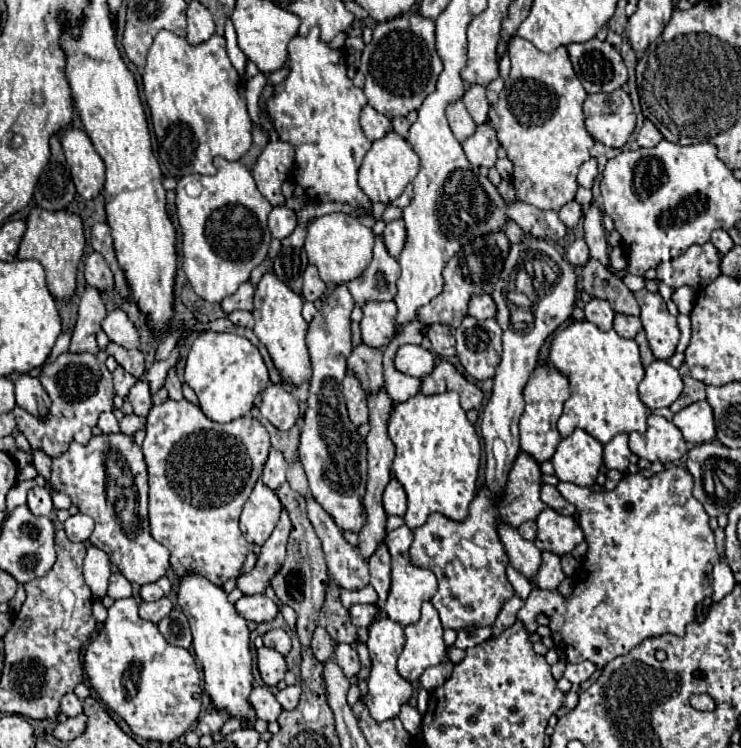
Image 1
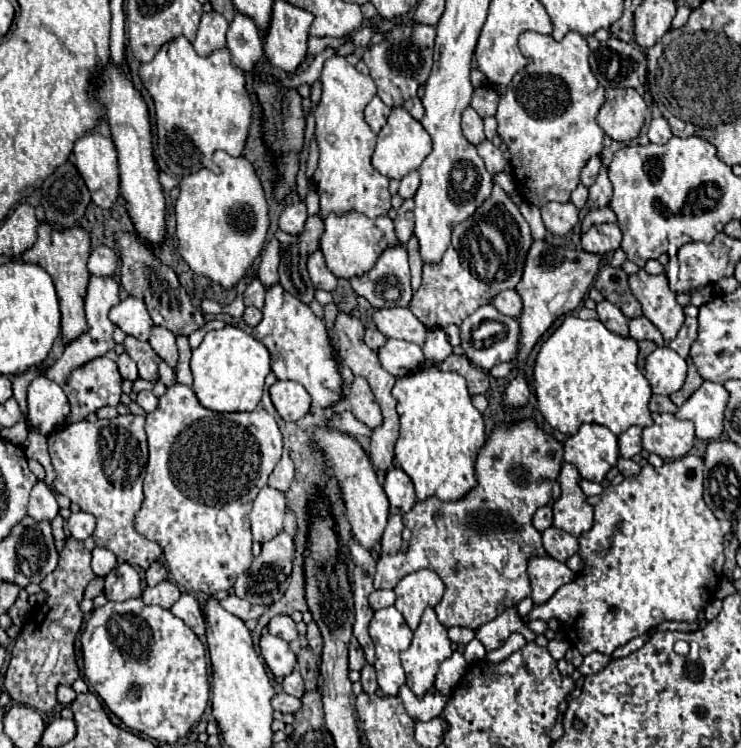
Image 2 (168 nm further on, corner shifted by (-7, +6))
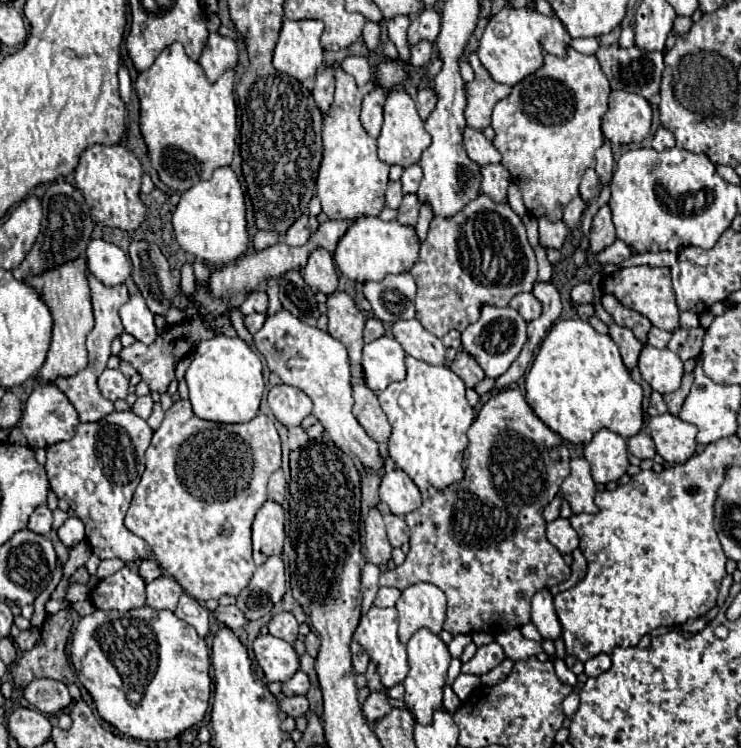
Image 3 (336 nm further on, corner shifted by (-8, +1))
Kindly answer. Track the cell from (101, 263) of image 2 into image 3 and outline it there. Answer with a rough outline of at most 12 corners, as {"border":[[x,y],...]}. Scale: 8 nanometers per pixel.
{"border":[[93,239],[87,267],[103,285],[131,273],[129,257],[113,243]]}

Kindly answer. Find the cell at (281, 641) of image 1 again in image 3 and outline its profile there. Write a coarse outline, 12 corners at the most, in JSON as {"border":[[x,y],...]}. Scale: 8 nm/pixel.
{"border":[[277,613],[267,623],[269,633],[295,643],[297,619]]}

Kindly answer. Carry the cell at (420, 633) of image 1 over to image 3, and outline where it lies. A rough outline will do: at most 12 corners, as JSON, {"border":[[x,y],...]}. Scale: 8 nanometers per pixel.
{"border":[[419,629],[405,647],[405,707],[429,725],[443,707],[451,655]]}

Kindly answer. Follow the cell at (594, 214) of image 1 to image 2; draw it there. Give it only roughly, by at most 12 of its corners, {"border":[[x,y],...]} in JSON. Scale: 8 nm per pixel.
{"border":[[602,166],[590,186],[592,208],[606,208],[612,198],[612,184]]}

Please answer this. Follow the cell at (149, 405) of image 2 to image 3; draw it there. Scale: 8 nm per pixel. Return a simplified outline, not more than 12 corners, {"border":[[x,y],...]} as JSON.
{"border":[[151,395],[137,397],[131,407],[141,419],[149,419],[153,409]]}

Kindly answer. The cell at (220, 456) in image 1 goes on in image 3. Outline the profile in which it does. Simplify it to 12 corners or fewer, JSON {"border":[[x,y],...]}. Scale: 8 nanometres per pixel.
{"border":[[177,401],[125,527],[199,603],[255,573],[281,441]]}

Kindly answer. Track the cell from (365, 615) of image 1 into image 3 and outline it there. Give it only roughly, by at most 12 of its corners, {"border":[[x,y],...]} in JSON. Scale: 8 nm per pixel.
{"border":[[381,587],[375,605],[395,607],[401,591]]}

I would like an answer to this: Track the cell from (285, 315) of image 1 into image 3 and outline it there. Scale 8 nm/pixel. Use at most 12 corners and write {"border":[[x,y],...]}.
{"border":[[287,309],[253,335],[269,371],[313,399],[335,445],[377,473],[351,413],[343,343]]}

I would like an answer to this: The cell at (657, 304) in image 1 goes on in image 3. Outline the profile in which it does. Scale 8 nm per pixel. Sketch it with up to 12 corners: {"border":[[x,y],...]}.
{"border":[[639,265],[601,291],[659,329],[679,327],[667,267]]}

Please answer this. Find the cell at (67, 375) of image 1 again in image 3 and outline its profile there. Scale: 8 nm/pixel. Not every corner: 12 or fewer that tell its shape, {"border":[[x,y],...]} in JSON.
{"border":[[105,369],[99,377],[103,397],[125,399],[129,379],[119,369]]}

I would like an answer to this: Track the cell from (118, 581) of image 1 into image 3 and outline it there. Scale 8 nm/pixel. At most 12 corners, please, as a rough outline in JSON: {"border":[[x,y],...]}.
{"border":[[129,567],[99,581],[89,601],[101,611],[145,605],[145,581]]}

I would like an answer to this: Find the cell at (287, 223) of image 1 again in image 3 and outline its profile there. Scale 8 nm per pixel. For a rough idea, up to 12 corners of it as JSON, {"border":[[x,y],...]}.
{"border":[[307,215],[287,231],[287,245],[305,245],[311,237]]}

